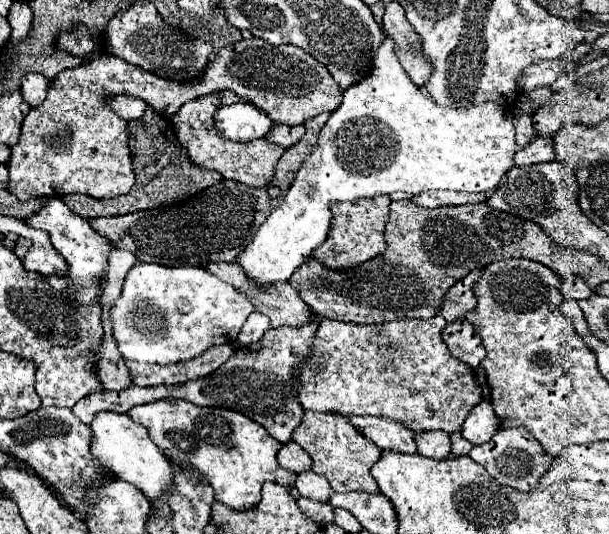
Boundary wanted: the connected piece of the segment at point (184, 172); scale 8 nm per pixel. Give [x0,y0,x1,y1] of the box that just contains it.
[63,105,223,219]

